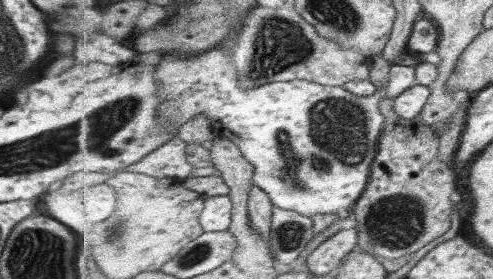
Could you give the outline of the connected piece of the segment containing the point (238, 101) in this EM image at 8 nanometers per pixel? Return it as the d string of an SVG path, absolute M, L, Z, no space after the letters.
M219 48L208 50L197 56L189 56L185 59L163 61L158 68L159 70L156 76L159 85L161 85L159 91L162 92L163 99L165 99L165 102L162 102L162 126L168 126L168 133L173 134L173 138L178 137L179 130L181 130L183 124L187 124L189 120L193 120L197 115L205 115L211 122L214 131L235 142L237 147L239 147L244 154L244 157L253 163L253 166L255 166L254 184L262 188L271 197L274 206L297 212L307 218L318 217L319 215L337 214L337 212L341 212L341 210L347 210L349 213L352 212L353 207L362 197L364 189L370 184L372 165L374 164L375 157L378 155L379 136L381 136L381 132L384 131L383 122L385 122L385 115L382 114L383 98L396 98L403 94L403 92L417 85L417 76L415 76L417 75L416 65L404 66L393 64L389 74L389 85L387 85L385 89L377 90L373 96L355 95L349 92L349 90L346 90L344 86L324 86L323 84L317 84L317 82L311 82L311 80L271 82L271 84L263 84L263 86L257 86L257 88L251 88L251 90L243 90L241 86L239 86L239 74L237 74L237 67L234 65L234 54L233 56L228 55L227 51Z

